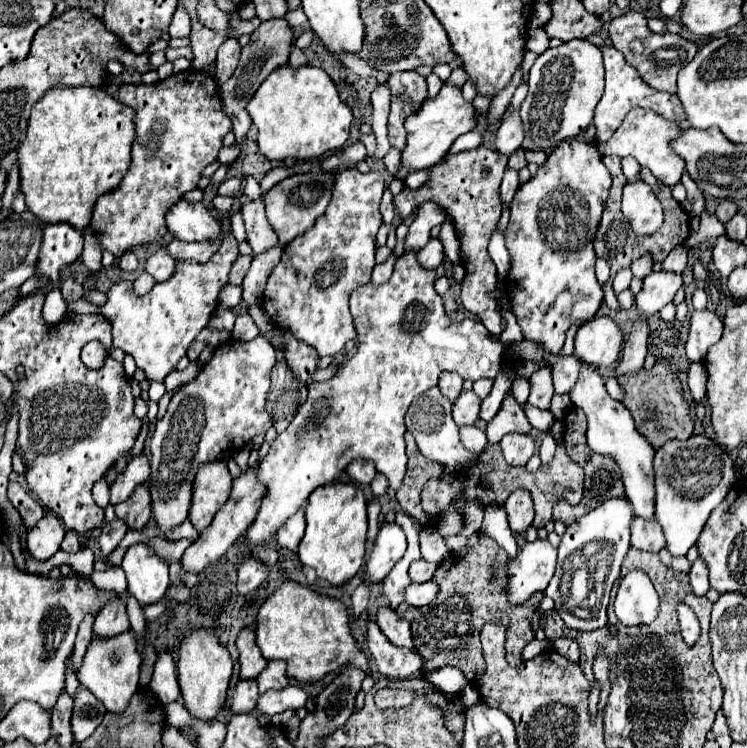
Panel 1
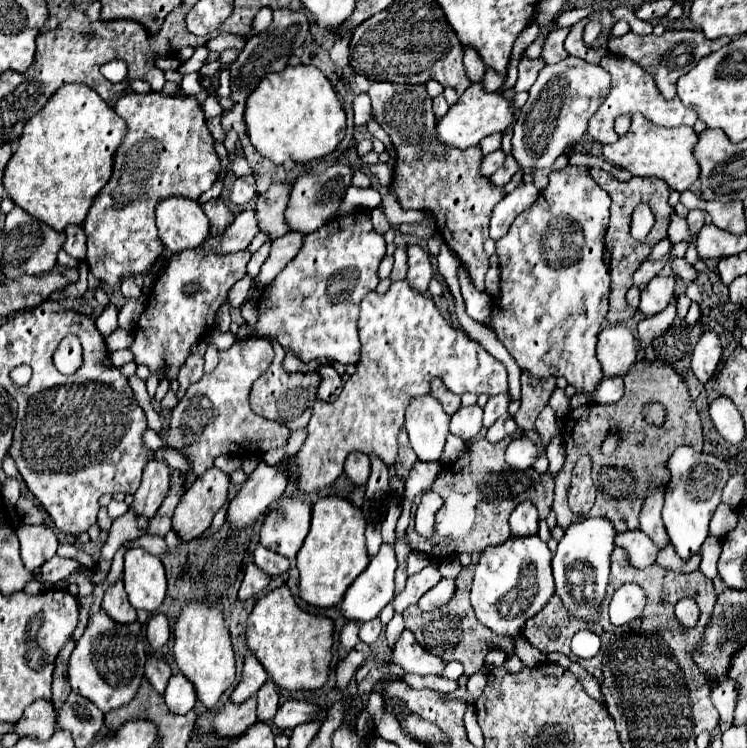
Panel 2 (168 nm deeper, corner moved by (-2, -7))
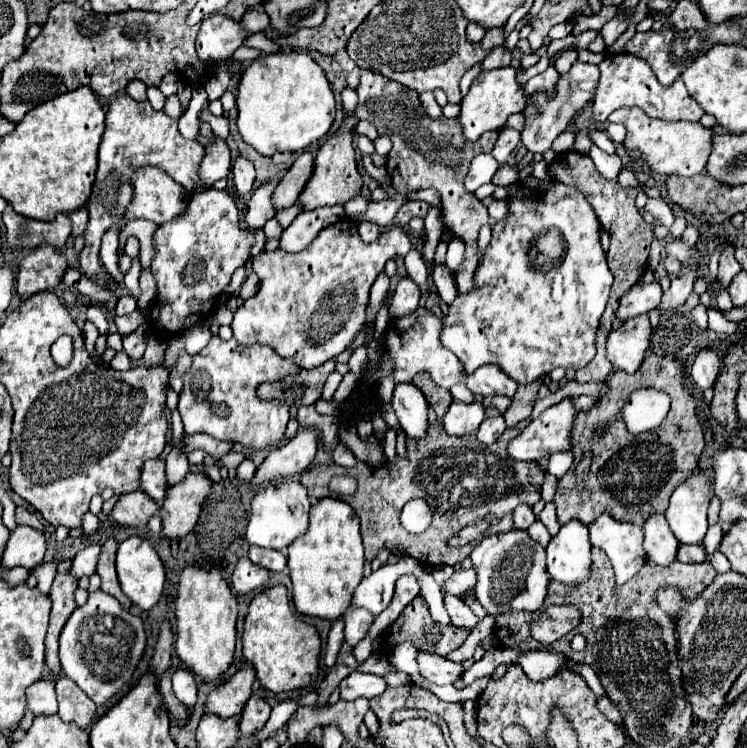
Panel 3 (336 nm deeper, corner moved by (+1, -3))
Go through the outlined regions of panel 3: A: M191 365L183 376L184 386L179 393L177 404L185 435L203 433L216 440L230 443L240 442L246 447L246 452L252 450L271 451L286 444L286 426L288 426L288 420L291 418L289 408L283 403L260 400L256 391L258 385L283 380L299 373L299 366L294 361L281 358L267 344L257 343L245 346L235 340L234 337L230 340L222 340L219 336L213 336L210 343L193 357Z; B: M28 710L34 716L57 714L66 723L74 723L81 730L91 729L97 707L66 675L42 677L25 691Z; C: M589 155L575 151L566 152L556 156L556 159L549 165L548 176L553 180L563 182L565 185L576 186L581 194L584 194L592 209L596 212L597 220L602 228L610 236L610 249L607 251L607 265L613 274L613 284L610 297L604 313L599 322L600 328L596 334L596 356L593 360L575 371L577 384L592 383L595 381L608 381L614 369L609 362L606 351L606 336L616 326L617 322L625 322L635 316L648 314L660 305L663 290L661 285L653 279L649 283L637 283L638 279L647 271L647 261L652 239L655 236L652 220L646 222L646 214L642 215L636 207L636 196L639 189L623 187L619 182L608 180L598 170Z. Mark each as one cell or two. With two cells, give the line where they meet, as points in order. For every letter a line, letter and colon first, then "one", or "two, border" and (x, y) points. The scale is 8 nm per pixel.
A: one
B: two, border (55, 678), (54, 690), (57, 713)
C: two, border (636, 282), (619, 299), (619, 305), (615, 312), (617, 321)

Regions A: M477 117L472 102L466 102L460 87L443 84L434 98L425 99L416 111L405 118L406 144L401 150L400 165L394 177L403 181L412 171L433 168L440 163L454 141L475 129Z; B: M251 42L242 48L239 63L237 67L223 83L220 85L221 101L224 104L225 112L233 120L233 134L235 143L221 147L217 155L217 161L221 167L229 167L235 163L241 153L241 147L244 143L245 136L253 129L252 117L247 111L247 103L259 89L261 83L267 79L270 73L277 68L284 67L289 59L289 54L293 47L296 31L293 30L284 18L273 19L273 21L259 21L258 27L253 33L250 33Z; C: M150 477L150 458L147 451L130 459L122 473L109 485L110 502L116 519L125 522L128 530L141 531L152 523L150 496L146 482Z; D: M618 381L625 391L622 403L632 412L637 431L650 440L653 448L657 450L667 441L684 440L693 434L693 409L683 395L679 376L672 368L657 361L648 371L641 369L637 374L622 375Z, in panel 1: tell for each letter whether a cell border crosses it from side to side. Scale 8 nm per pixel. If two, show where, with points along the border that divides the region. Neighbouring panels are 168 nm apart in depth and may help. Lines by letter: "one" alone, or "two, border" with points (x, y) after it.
A: one
B: one
C: two, border (145, 484), (140, 484), (127, 499), (114, 506)
D: one

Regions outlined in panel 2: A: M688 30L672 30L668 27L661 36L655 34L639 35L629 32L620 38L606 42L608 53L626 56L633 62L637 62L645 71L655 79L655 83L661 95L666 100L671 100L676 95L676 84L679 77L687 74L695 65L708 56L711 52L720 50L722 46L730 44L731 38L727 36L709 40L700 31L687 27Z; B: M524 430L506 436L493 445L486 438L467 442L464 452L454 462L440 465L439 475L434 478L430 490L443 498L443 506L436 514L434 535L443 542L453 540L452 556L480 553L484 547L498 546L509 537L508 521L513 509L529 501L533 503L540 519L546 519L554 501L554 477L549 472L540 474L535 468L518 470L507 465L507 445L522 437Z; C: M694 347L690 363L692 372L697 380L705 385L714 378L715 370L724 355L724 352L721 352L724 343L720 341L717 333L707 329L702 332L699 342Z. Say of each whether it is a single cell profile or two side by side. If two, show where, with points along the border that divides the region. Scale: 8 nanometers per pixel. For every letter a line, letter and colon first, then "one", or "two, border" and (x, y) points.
A: one
B: one
C: one

